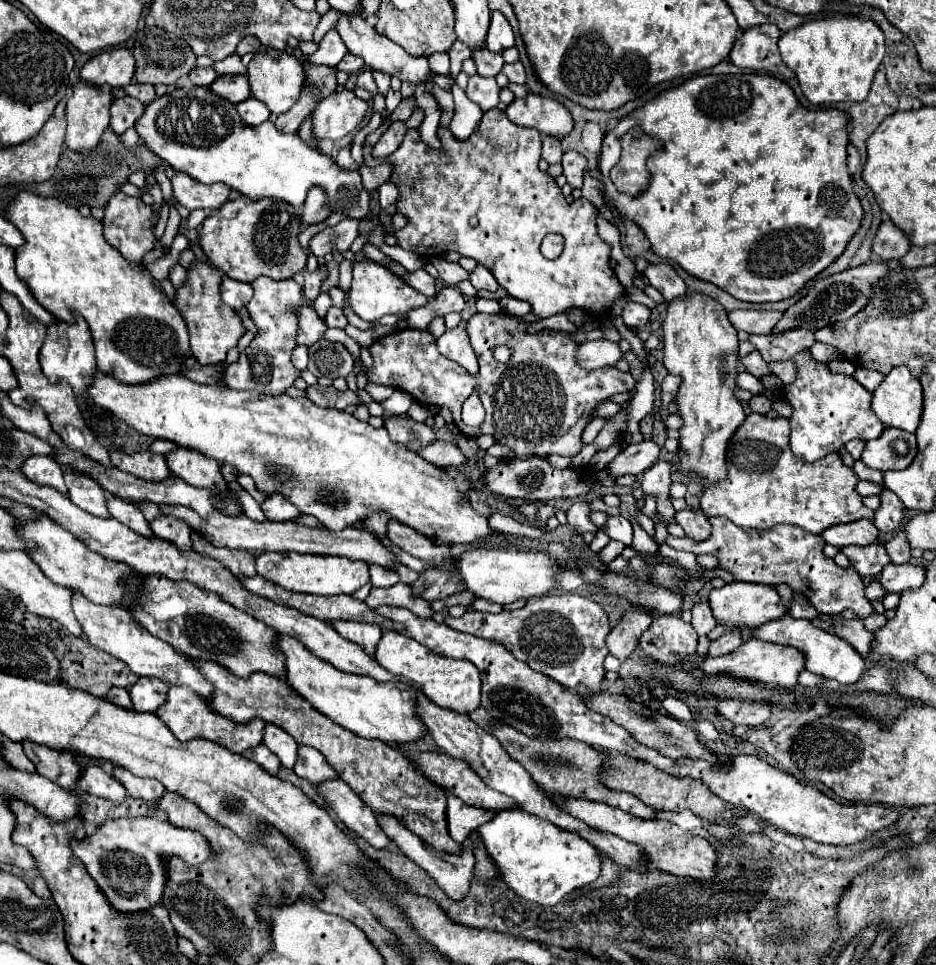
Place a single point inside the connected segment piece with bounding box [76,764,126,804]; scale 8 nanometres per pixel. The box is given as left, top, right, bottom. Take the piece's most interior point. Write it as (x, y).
(94, 780)

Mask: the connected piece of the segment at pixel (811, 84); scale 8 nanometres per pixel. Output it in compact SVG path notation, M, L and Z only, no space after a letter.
M838 14L788 30L782 34L778 48L784 64L796 72L804 96L812 104L834 104L862 102L868 96L872 78L884 58L886 42L876 22Z

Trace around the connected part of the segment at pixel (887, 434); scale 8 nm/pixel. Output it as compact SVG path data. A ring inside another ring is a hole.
M886 428L878 438L866 442L866 450L862 454L862 462L870 468L886 470L900 470L912 464L914 456L918 454L918 444L914 434L906 434L902 430ZM896 440L904 440L908 444L908 454L900 454L896 450Z

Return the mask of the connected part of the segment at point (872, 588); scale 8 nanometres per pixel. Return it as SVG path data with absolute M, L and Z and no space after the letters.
M874 579L866 586L865 595L872 602L872 600L878 600L878 598L885 596L885 590L879 580Z

